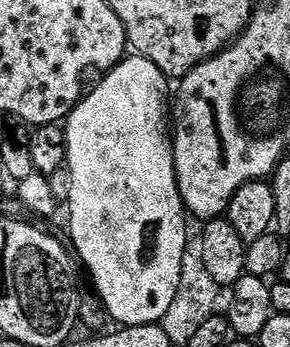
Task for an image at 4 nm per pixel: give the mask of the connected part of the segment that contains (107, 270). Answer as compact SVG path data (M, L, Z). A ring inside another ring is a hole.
M136 55L126 56L118 65L113 66L112 69L108 70L104 74L105 77L101 82L98 83L97 86L94 87L93 90L86 92L84 96L82 96L81 100L77 102L77 106L73 108L73 112L69 114L67 120L64 122L63 128L65 130L65 138L67 139L67 155L65 156L67 162L67 170L69 173L69 182L71 183L71 193L67 202L67 208L69 208L69 233L73 236L73 245L72 248L75 250L77 248L76 256L79 258L81 256L81 261L83 264L89 268L89 273L93 276L93 285L92 288L95 290L98 297L101 298L101 301L105 304L105 310L109 312L110 318L118 326L124 327L126 325L151 325L157 322L160 322L161 317L164 316L165 312L167 312L168 308L171 306L171 301L175 297L176 289L180 283L180 271L183 265L183 255L184 248L187 247L187 243L191 238L191 233L185 230L185 217L186 217L186 207L183 202L181 202L181 192L179 191L179 187L177 186L177 172L175 171L175 163L173 162L173 143L171 140L171 125L167 120L167 97L165 101L165 97L161 92L165 89L165 84L167 84L167 78L163 71L159 71L159 67L155 67L155 63L151 63L145 57L139 57Z

